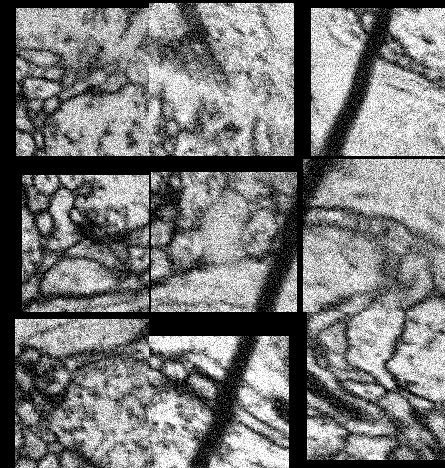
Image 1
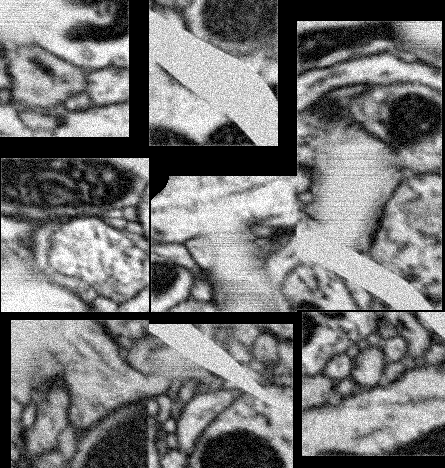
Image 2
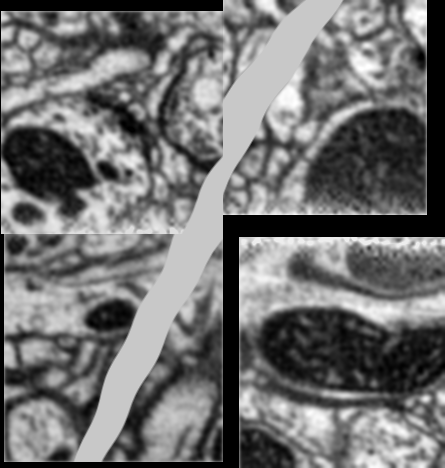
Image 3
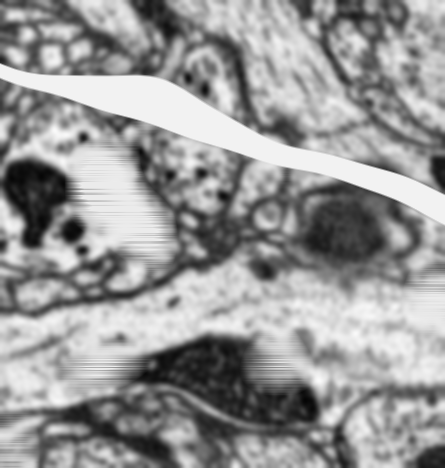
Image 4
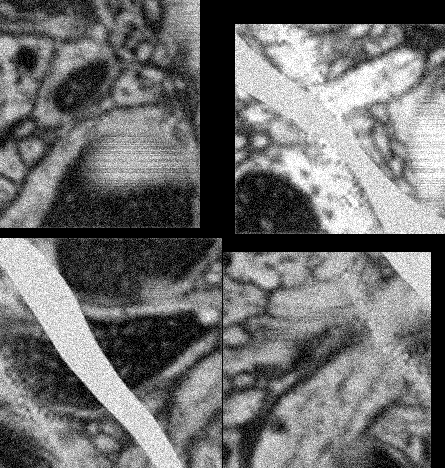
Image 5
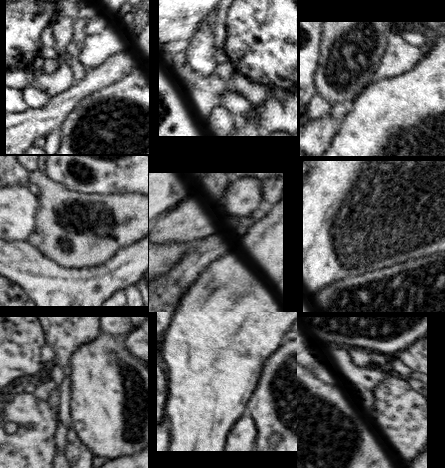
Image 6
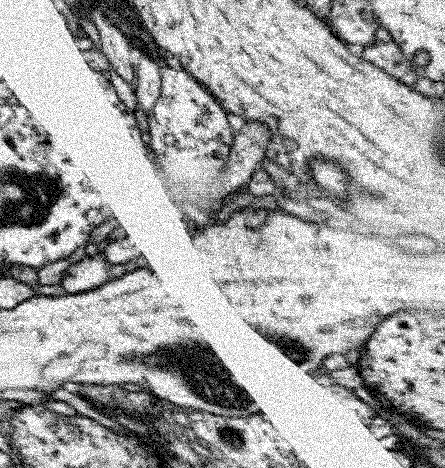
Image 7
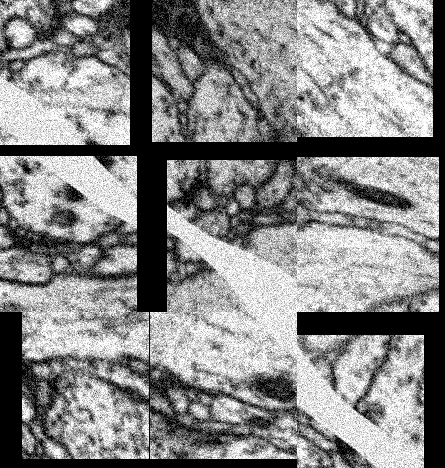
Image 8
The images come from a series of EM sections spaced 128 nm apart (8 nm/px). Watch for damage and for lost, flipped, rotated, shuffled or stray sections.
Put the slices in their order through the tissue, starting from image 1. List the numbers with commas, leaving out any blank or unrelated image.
1, 8, 7, 4, 2, 3, 5, 6

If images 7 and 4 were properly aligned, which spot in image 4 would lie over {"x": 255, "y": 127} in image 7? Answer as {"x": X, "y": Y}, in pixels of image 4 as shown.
{"x": 261, "y": 168}

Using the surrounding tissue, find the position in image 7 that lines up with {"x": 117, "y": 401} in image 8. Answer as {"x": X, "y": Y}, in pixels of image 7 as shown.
{"x": 59, "y": 413}

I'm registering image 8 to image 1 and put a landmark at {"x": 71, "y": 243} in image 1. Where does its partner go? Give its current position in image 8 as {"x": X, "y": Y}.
{"x": 0, "y": 238}

